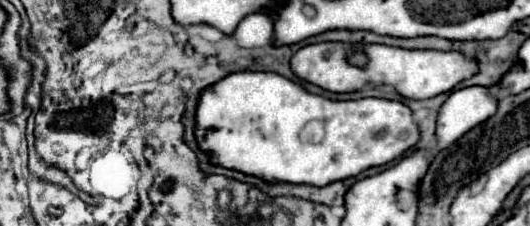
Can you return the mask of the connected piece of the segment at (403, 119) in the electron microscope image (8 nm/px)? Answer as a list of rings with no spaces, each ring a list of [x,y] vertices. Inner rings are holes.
[[[237,72],[205,90],[197,116],[197,142],[201,150],[211,152],[213,164],[255,174],[269,182],[327,186],[337,180],[353,178],[371,166],[387,164],[419,140],[417,126],[411,122],[411,110],[401,102],[363,98],[357,102],[335,102],[333,108],[337,108],[339,114],[337,110],[333,110],[335,116],[331,114],[331,100],[313,96],[279,74]]]

